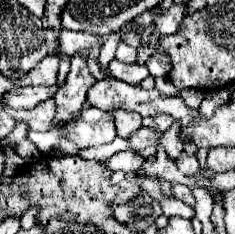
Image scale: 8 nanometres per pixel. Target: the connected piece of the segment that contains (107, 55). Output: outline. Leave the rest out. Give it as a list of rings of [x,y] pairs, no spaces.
[[[110,35],[104,37],[104,45],[102,45],[102,51],[98,57],[98,63],[102,69],[108,69],[108,63],[114,59],[114,51],[116,51],[116,45],[110,45]]]

